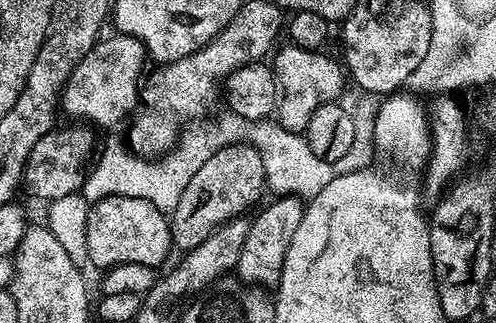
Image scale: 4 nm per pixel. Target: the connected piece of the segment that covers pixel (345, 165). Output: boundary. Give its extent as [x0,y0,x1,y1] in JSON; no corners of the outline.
[82,89,382,212]

